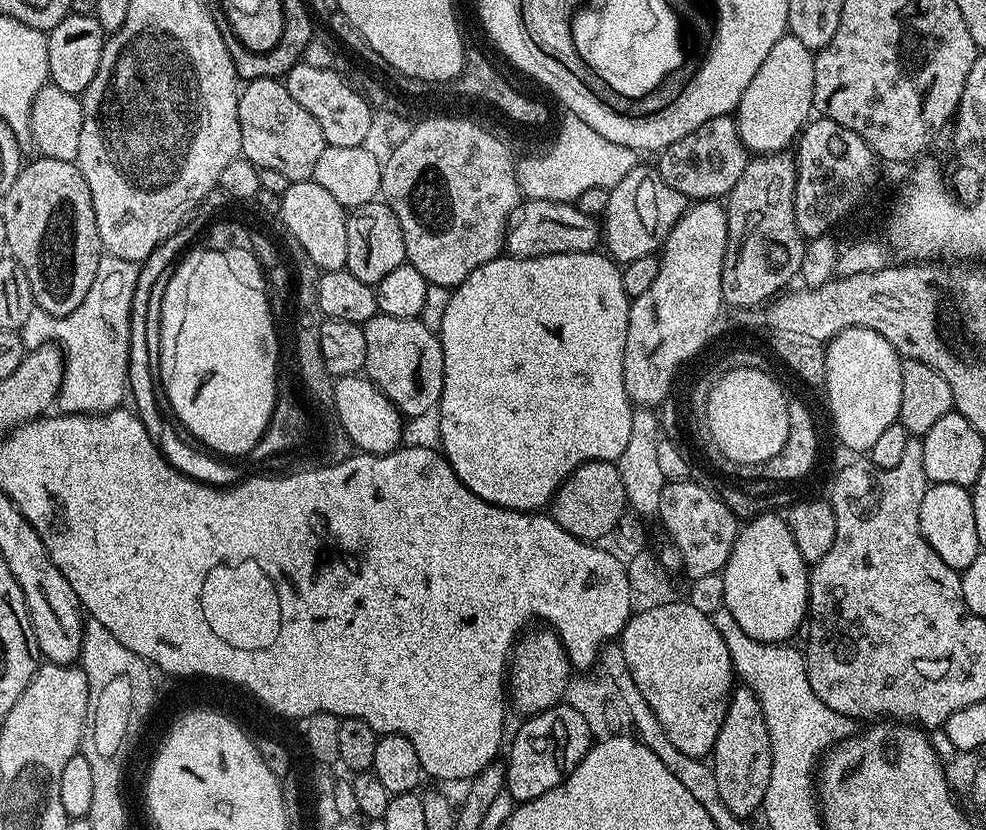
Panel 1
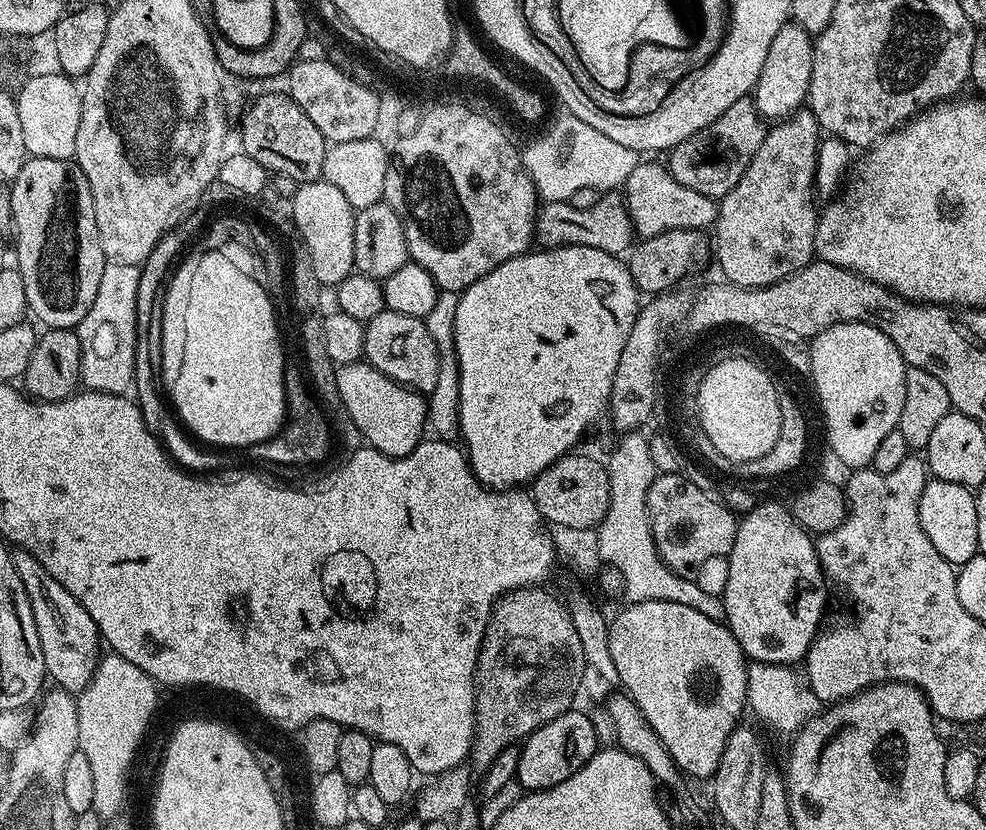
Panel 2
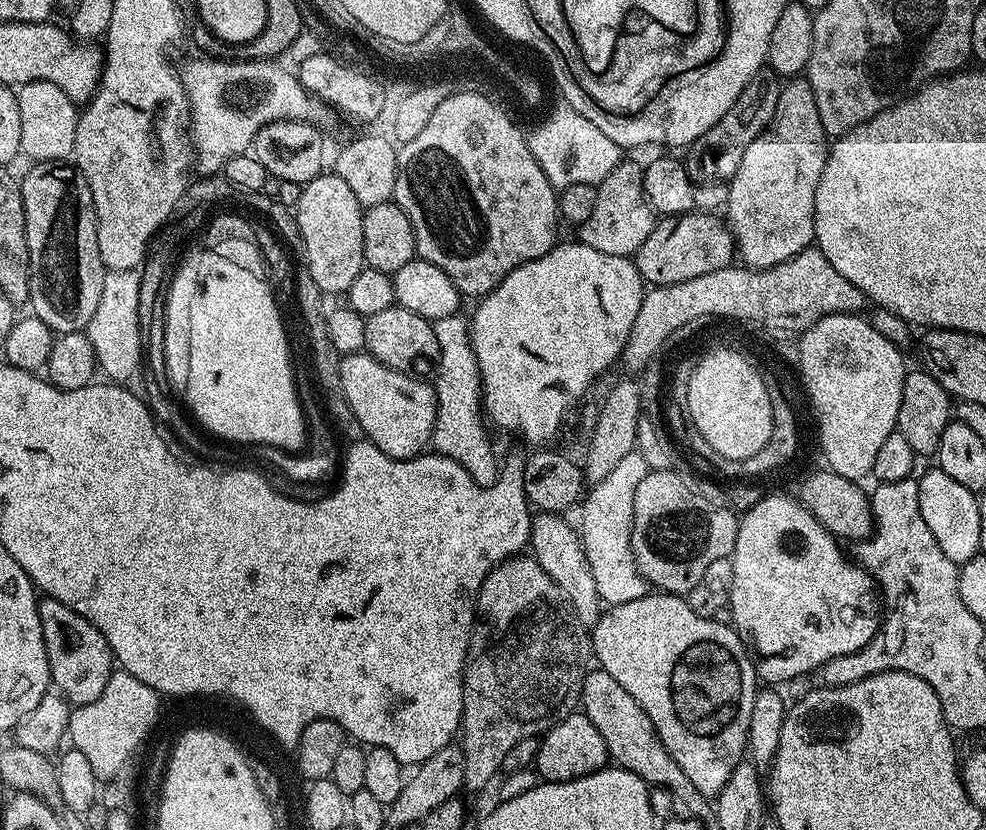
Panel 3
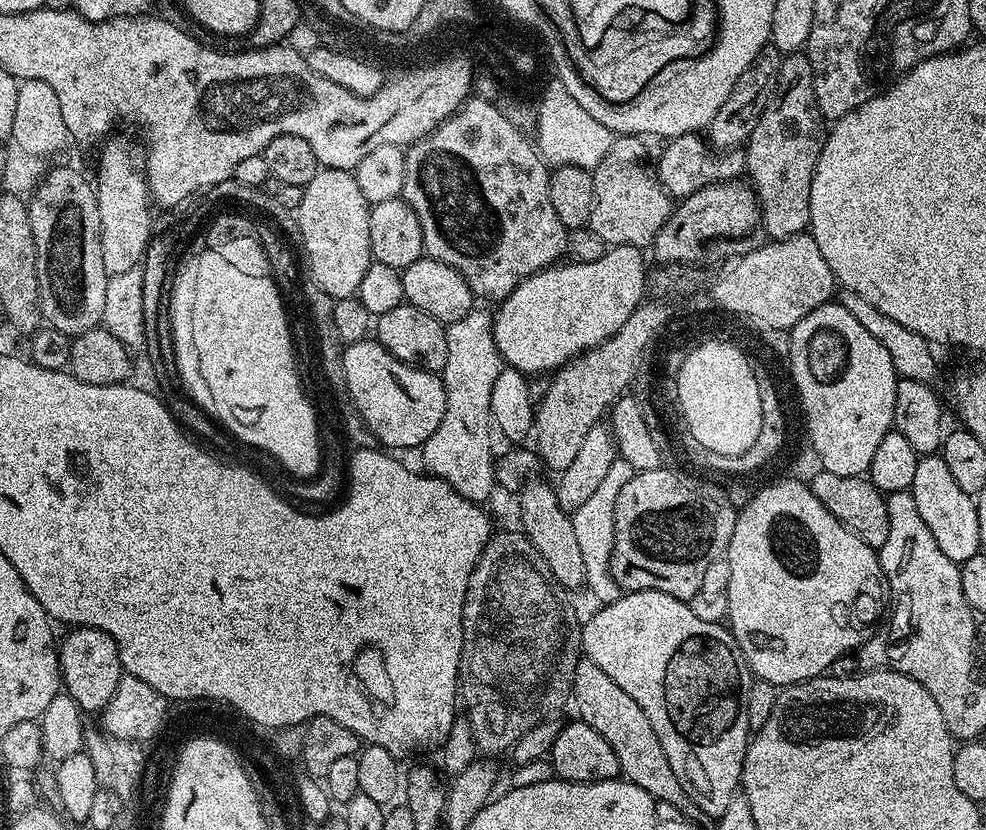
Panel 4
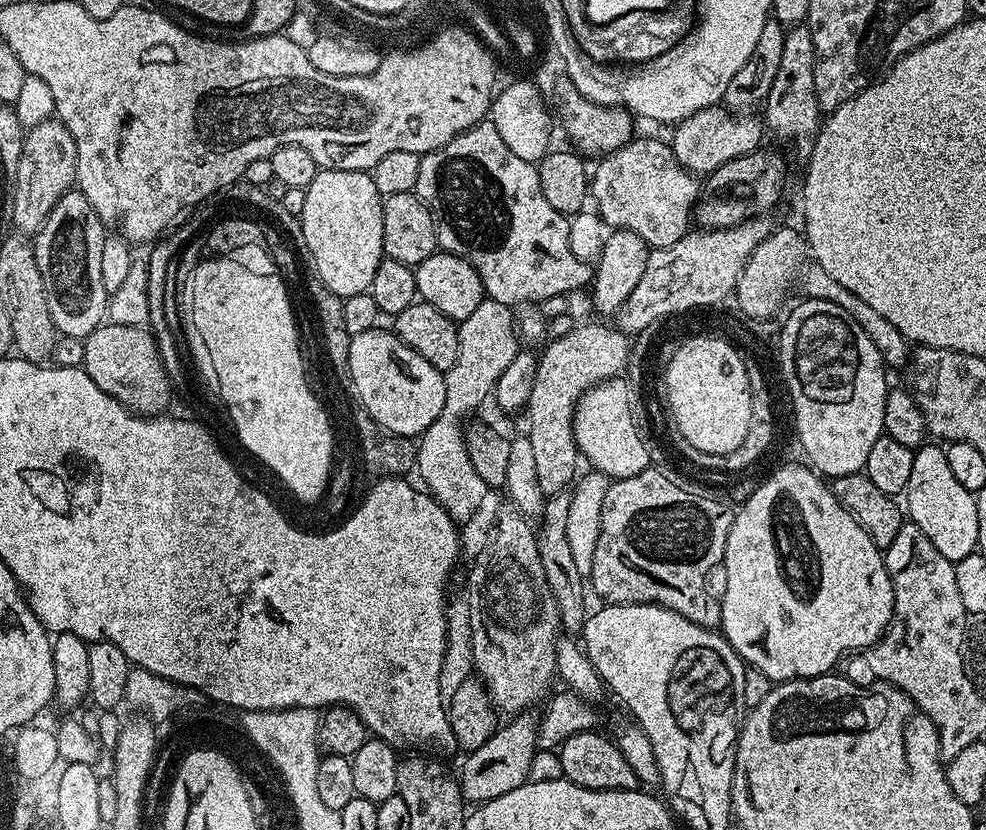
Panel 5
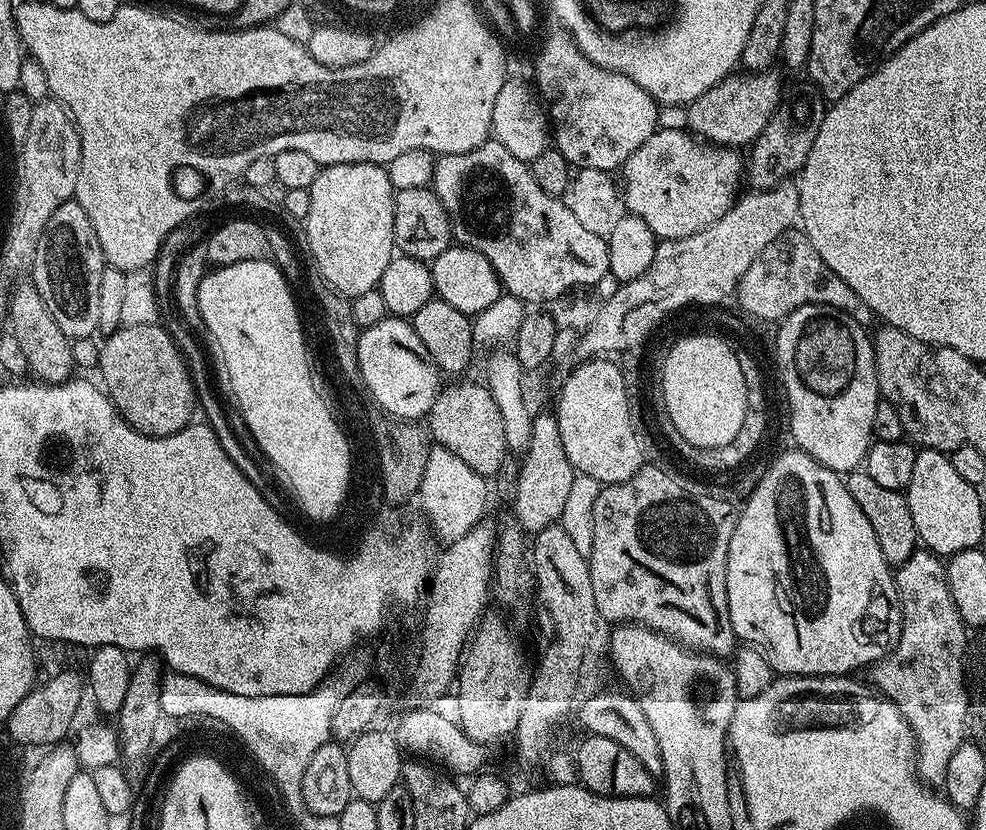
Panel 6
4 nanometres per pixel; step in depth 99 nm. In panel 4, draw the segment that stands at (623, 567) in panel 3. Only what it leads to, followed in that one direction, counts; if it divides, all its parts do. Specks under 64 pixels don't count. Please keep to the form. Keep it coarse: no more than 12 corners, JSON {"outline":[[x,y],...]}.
{"outline":[[617,458],[571,513],[587,591],[613,587],[614,510],[634,474]]}

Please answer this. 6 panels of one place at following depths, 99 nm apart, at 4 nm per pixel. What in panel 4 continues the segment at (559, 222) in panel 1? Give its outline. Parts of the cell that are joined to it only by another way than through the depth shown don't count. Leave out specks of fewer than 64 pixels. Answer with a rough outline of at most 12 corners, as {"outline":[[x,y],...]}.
{"outline":[[617,135],[592,172],[588,228],[647,249],[674,207],[648,148]]}

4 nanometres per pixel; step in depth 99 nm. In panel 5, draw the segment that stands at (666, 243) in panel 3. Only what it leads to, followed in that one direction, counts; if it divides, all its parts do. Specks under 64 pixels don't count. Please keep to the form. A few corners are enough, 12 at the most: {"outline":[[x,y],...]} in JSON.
{"outline":[[767,146],[707,173],[704,230],[771,213],[787,162]]}

